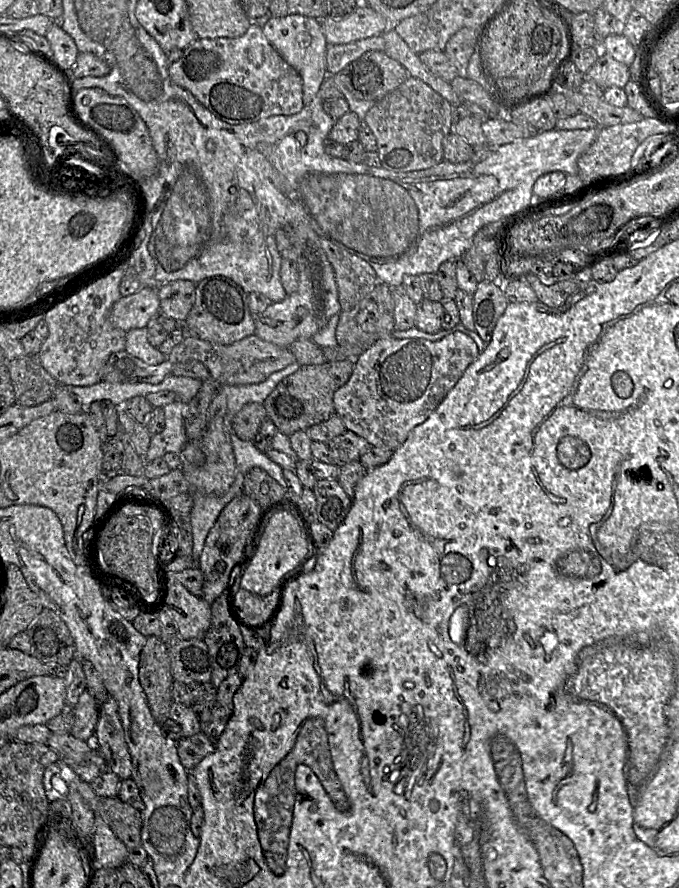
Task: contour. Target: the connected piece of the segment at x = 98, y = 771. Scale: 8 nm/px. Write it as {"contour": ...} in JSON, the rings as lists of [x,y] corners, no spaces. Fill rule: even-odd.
{"contour":[[[52,733],[46,744],[59,753],[63,764],[71,764],[70,768],[84,782],[91,783],[109,771],[106,761],[97,752],[93,741],[80,740],[71,733]]]}

